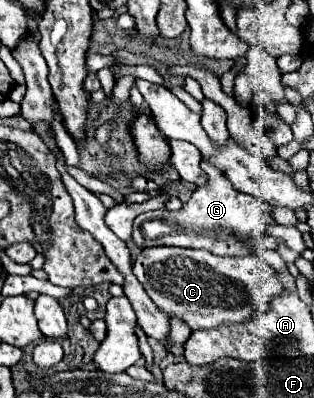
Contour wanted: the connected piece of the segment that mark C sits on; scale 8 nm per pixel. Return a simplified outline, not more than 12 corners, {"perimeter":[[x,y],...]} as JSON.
{"perimeter":[[148,247],[134,275],[192,331],[284,291],[260,257]]}

